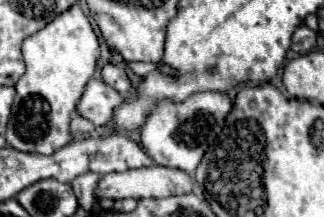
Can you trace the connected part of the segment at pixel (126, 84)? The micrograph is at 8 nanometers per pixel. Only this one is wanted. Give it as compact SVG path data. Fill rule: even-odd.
M105 64L103 70L101 70L101 76L103 76L103 82L109 84L111 88L115 88L117 92L121 94L129 94L133 90L131 86L131 80L129 76L125 74L125 70L117 64Z

